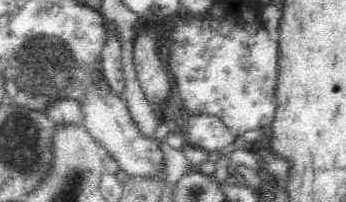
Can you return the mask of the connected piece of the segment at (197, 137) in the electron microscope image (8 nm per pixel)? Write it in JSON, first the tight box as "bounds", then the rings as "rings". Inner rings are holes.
{"bounds":[184,114,236,152],"rings":[[[200,114],[188,120],[184,137],[185,142],[195,148],[218,152],[233,143],[236,136],[217,117]]]}

